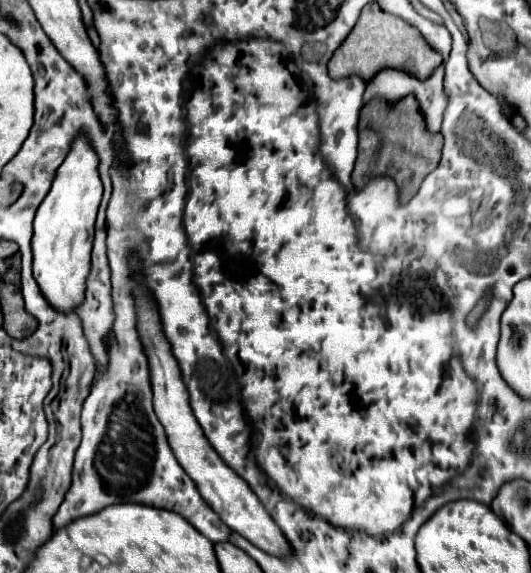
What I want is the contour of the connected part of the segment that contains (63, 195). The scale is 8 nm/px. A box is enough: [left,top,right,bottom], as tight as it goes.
[32,136,102,314]

